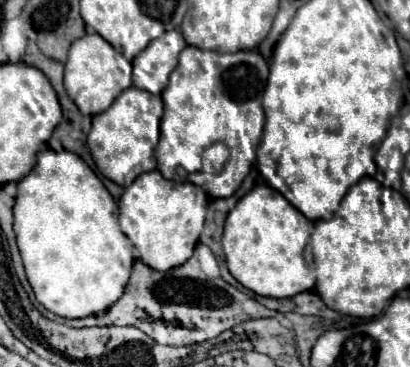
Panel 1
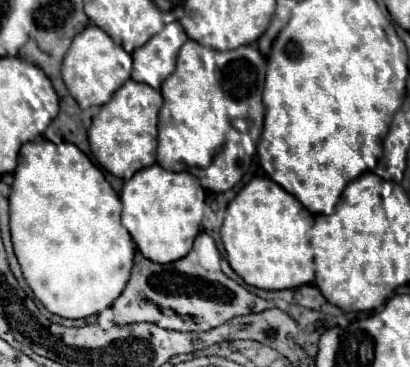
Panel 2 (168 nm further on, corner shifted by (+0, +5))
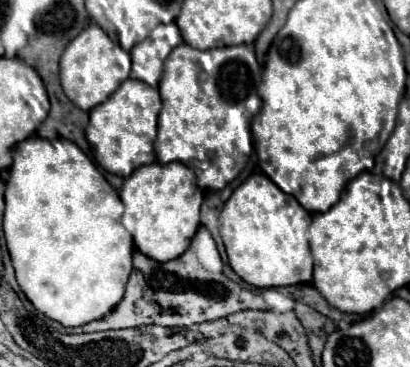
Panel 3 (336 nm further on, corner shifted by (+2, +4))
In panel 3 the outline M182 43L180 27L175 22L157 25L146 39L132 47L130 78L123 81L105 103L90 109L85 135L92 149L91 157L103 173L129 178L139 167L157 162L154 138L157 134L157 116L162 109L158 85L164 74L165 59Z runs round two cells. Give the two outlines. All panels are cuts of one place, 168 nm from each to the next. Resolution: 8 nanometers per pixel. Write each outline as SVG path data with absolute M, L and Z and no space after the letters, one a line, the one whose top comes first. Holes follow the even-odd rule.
M175 22L157 25L146 39L132 47L130 79L138 79L150 87L158 88L164 74L165 59L182 43L180 27Z
M130 78L123 81L105 103L90 109L85 135L92 149L91 157L103 173L129 178L139 167L157 162L154 138L157 134L157 116L161 109L162 102L158 88Z

